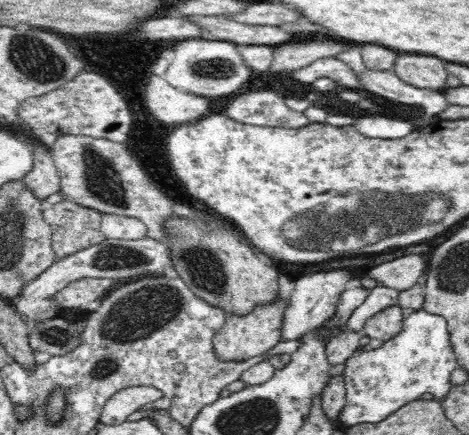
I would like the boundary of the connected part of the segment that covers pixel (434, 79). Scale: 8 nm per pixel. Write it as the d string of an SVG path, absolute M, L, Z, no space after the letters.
M412 54L396 56L394 70L402 82L414 84L418 88L442 88L448 76L444 60L432 56L412 56Z

